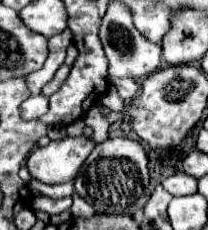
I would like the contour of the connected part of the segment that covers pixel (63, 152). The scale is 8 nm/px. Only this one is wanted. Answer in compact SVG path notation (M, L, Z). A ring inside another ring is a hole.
M85 136L53 140L43 148L35 148L27 158L27 168L33 178L45 184L69 182L77 176L81 164L93 150L93 142Z

